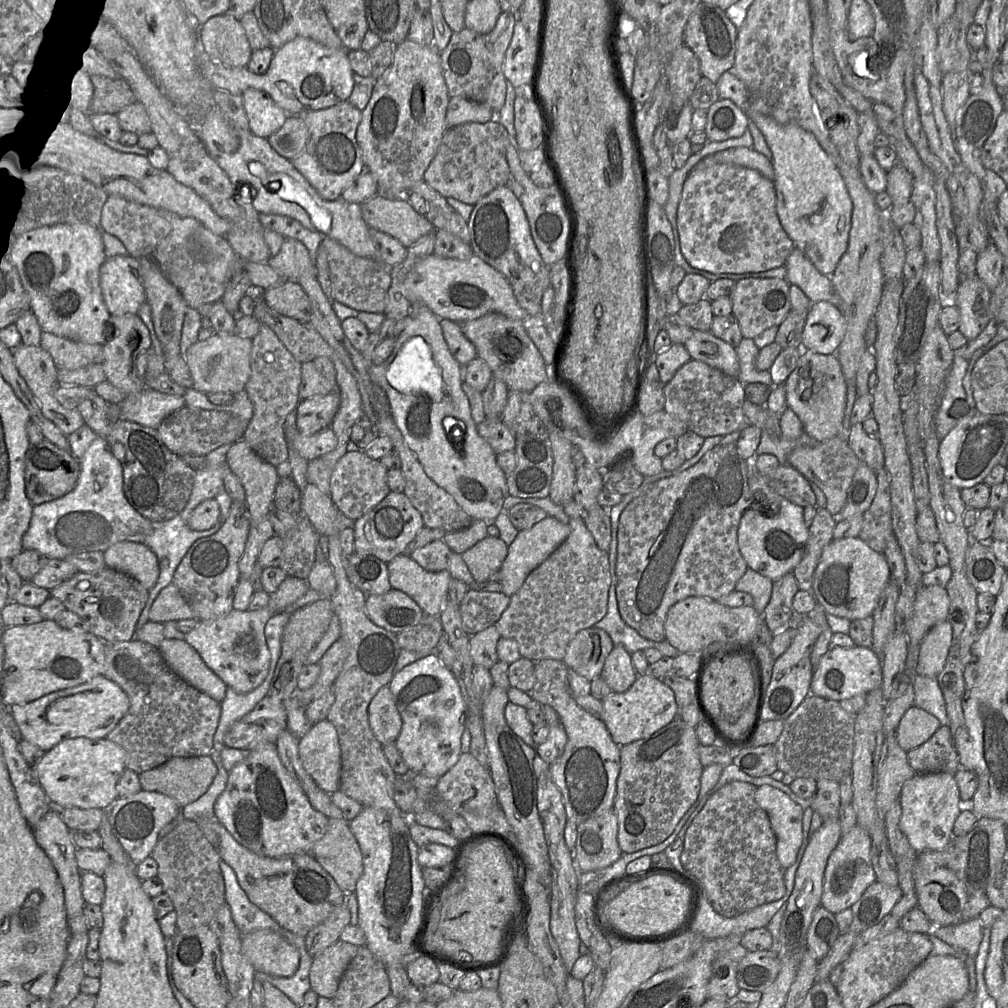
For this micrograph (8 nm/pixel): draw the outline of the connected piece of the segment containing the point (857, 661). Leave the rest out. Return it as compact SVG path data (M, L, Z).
M854 646L831 647L819 660L814 670L811 692L825 699L841 701L860 694L867 694L882 686L882 668L878 655L872 648Z

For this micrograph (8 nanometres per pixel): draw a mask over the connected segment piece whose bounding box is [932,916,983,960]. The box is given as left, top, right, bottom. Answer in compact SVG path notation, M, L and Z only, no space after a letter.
M980 916L955 925L935 926L932 933L945 943L963 949L975 960L983 939Z

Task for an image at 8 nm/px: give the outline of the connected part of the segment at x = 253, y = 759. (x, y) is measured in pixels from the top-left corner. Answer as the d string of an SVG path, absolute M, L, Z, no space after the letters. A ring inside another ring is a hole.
M276 743L259 744L228 772L226 787L214 804L214 817L239 844L257 855L271 858L311 853L313 846L326 833L329 820L311 806L302 787L283 766Z

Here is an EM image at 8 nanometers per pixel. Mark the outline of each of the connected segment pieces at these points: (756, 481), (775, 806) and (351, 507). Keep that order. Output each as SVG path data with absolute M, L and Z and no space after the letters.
M752 457L745 461L748 466L752 504L741 518L738 527L738 545L748 568L775 581L786 573L793 572L802 560L809 537L809 527L804 522L804 507L788 501L770 488L752 462Z
M760 785L755 801L767 813L776 836L776 852L781 866L790 867L796 860L802 844L802 818L804 809L781 790Z
M348 451L337 462L330 479L330 497L336 507L347 517L357 520L380 503L390 492L387 469L379 460L372 459L364 451Z

